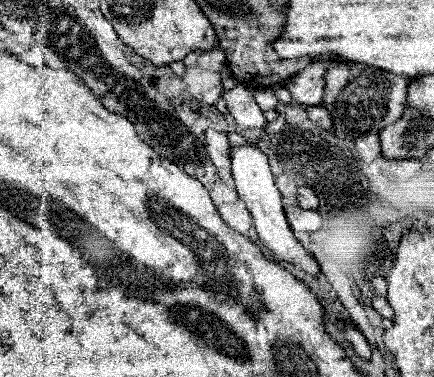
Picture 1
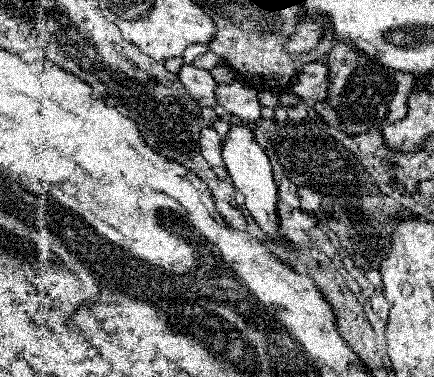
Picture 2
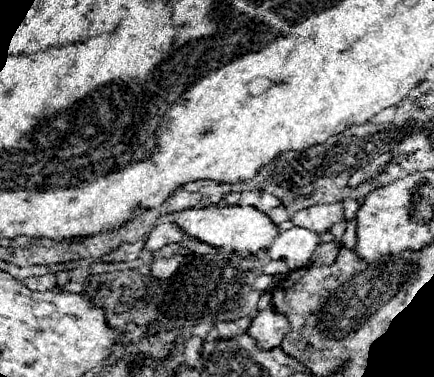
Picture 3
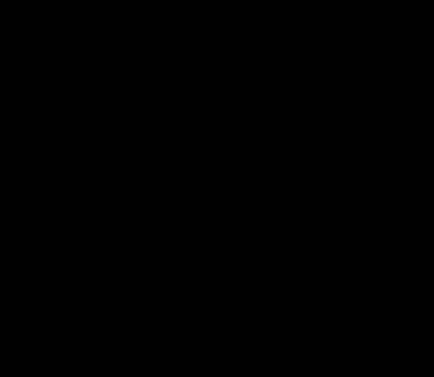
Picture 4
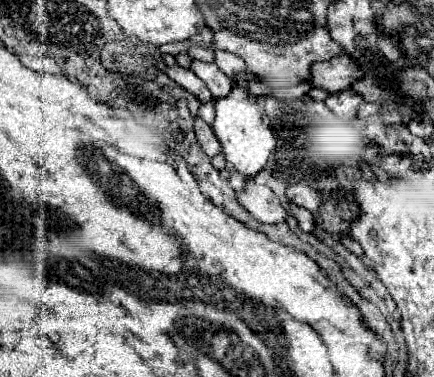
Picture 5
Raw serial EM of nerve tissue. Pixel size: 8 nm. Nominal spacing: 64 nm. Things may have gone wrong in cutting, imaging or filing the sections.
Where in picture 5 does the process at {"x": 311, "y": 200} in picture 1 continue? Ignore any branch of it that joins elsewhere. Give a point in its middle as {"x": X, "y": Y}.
{"x": 302, "y": 196}

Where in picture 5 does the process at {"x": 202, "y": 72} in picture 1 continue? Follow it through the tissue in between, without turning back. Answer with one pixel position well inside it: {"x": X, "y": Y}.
{"x": 187, "y": 80}

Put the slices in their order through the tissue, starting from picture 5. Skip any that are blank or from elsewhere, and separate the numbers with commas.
5, 3, 2, 1

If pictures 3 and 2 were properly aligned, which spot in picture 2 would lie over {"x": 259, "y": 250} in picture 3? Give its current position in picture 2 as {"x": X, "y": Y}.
{"x": 252, "y": 123}

